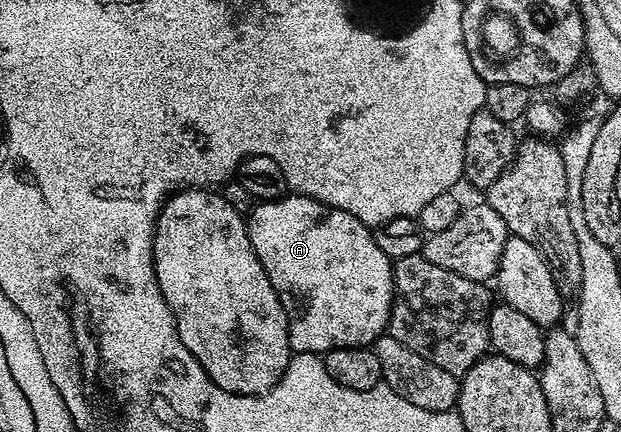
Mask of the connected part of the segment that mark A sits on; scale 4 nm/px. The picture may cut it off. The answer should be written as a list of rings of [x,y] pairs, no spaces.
[[[287,194],[281,196],[279,200],[263,200],[255,203],[248,216],[248,227],[250,229],[250,241],[258,256],[261,256],[262,265],[264,265],[267,274],[274,282],[274,289],[279,294],[285,294],[287,297],[290,295],[294,299],[294,308],[292,304],[292,311],[289,313],[291,353],[313,352],[315,354],[325,354],[334,348],[364,348],[373,345],[378,337],[387,331],[390,322],[390,310],[394,306],[392,261],[390,257],[384,254],[384,250],[380,250],[380,246],[376,246],[373,231],[364,222],[360,222],[360,218],[356,218],[339,208],[330,208],[327,204],[313,200],[311,196]]]

